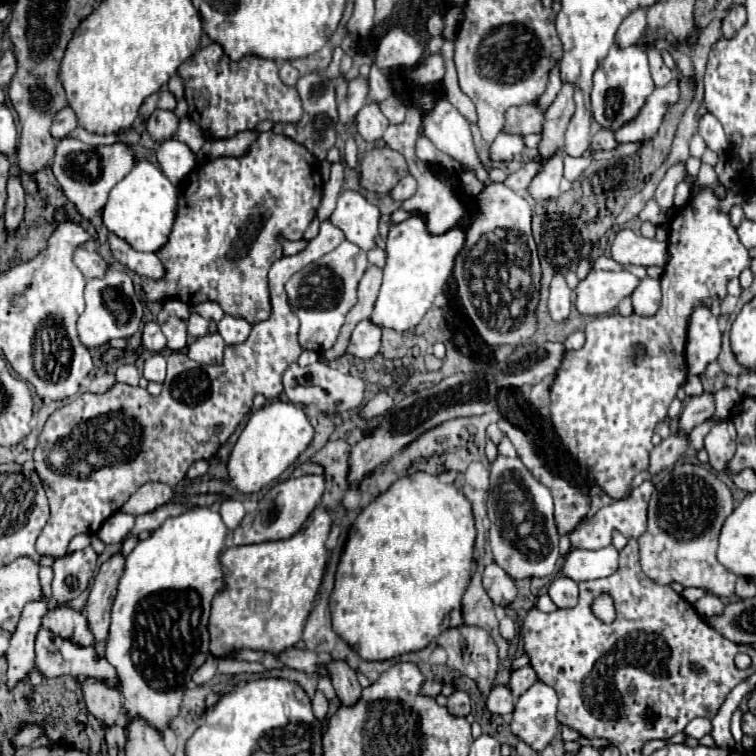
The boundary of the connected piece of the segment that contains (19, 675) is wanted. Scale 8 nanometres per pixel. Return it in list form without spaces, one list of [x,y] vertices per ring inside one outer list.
[[[41,568],[39,580],[41,580],[43,600],[25,604],[19,624],[9,642],[9,650],[7,650],[9,688],[13,688],[19,680],[27,678],[27,674],[35,668],[35,634],[41,628],[41,616],[47,612],[47,604],[51,600],[51,580],[53,580],[51,568]]]

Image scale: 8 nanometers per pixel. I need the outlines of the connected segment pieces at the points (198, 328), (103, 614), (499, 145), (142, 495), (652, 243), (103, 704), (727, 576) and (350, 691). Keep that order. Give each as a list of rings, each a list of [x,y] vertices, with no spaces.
[[[191,312],[187,330],[189,330],[189,334],[191,334],[193,338],[199,338],[199,336],[203,336],[203,334],[209,332],[209,320],[205,320],[203,316],[199,316],[197,312]]]
[[[121,554],[111,556],[99,570],[93,582],[93,590],[89,594],[89,602],[85,606],[89,628],[95,636],[95,652],[99,658],[105,658],[105,646],[109,636],[109,622],[111,622],[111,604],[117,592],[117,582],[123,572],[125,558]]]
[[[501,132],[495,142],[491,144],[491,158],[499,160],[499,162],[507,162],[511,160],[515,154],[519,154],[523,150],[523,140],[525,136],[515,136],[515,134],[505,134]]]
[[[147,482],[123,504],[121,512],[133,514],[133,516],[147,514],[147,512],[153,512],[155,508],[167,504],[171,498],[173,498],[171,486],[161,484],[161,482]]]
[[[619,230],[611,244],[611,258],[619,264],[635,264],[635,266],[665,266],[669,260],[667,242],[657,242],[651,238],[643,238],[633,230]]]
[[[85,678],[81,682],[81,690],[89,712],[97,720],[105,724],[115,724],[121,720],[121,694],[115,686],[107,684],[105,680]]]
[[[677,464],[671,472],[667,472],[657,484],[655,492],[649,500],[649,526],[647,532],[639,538],[639,554],[643,572],[659,584],[679,582],[681,586],[697,586],[705,588],[715,596],[733,596],[735,594],[735,580],[733,572],[727,572],[723,564],[717,560],[717,540],[719,530],[725,518],[733,512],[733,496],[723,480],[719,480],[713,472],[695,466],[695,464]]]
[[[329,660],[327,670],[341,704],[355,704],[361,696],[361,684],[357,682],[355,670],[345,660]]]

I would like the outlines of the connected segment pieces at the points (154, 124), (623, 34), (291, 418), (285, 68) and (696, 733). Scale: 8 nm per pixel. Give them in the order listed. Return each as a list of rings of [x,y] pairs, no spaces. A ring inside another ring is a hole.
[[[155,110],[147,120],[147,130],[153,136],[153,140],[163,142],[163,140],[175,136],[177,124],[179,124],[179,118],[175,116],[175,112],[171,112],[171,110]]]
[[[635,8],[635,12],[631,12],[623,24],[617,30],[617,44],[619,46],[629,46],[629,44],[637,44],[641,34],[645,32],[647,26],[647,8]]]
[[[283,400],[267,402],[261,410],[249,416],[247,426],[243,428],[229,456],[227,468],[229,468],[231,482],[237,486],[237,490],[245,494],[259,492],[261,488],[277,480],[289,466],[293,466],[297,456],[311,444],[313,434],[315,430],[301,406]]]
[[[283,62],[281,68],[279,68],[279,78],[283,80],[283,84],[295,86],[295,82],[297,82],[297,78],[299,78],[299,72],[297,72],[289,62]]]
[[[695,718],[685,728],[685,734],[691,736],[691,738],[697,738],[697,740],[703,738],[705,734],[709,734],[709,732],[711,732],[711,720],[709,718]]]

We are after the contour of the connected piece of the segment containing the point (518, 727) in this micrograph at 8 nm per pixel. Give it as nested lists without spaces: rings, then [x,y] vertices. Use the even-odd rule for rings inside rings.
[[[535,682],[515,704],[511,732],[533,750],[543,750],[559,732],[555,712],[557,692],[543,682]]]

